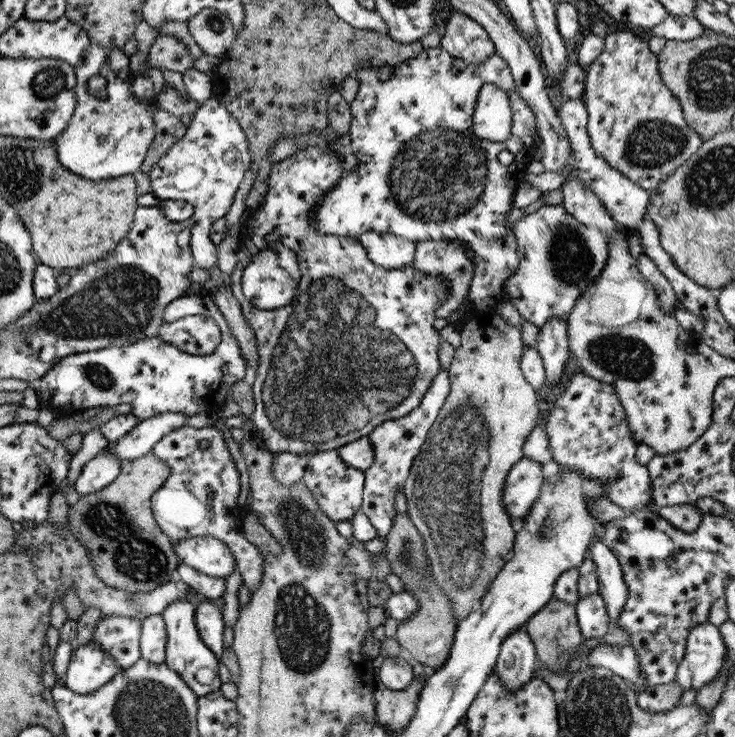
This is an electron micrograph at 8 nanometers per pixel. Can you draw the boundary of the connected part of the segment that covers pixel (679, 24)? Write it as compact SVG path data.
M668 14L666 18L652 29L652 36L665 38L666 41L688 41L703 34L702 24L688 15Z

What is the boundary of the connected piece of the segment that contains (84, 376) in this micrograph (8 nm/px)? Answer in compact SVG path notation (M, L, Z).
M203 290L198 294L186 294L170 302L164 309L164 322L174 322L184 316L204 314L212 318L222 332L220 343L210 354L193 355L179 352L162 338L146 338L121 346L110 345L93 351L82 351L62 358L36 382L39 398L52 413L72 415L89 408L114 407L120 404L132 406L131 412L141 420L162 413L186 413L191 415L205 409L217 410L229 399L229 391L236 381L250 377L250 371L242 359L236 338L230 332L215 299Z

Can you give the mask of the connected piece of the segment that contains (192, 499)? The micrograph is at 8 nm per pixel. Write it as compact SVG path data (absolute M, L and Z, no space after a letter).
M187 425L166 434L152 451L160 461L170 465L170 476L151 499L152 512L158 526L172 542L196 536L212 536L224 542L235 558L244 586L250 594L254 594L262 584L264 555L238 528L238 516L244 514L244 510L250 510L248 507L238 508L240 472L236 469L234 457L230 455L221 429L214 426L196 429Z

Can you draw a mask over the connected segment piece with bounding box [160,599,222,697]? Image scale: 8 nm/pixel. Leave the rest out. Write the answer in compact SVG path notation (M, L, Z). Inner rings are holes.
M176 599L176 601L166 606L160 615L164 618L167 628L164 662L188 683L188 687L194 691L196 696L202 697L220 689L222 682L218 675L220 658L200 639L195 621L195 607L188 599ZM204 668L210 668L216 676L210 685L201 684L196 680L196 672L204 670Z

